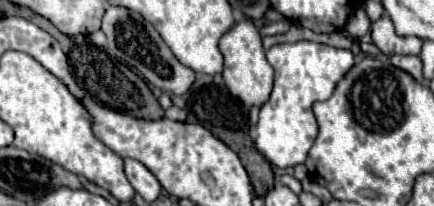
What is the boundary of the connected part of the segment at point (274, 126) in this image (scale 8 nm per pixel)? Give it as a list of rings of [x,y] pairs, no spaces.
[[[308,40],[276,44],[266,52],[266,58],[274,68],[274,90],[270,100],[260,108],[260,120],[256,124],[256,148],[270,164],[278,168],[290,168],[306,160],[308,150],[318,136],[312,104],[316,100],[328,100],[336,90],[336,84],[356,62],[352,50]]]

